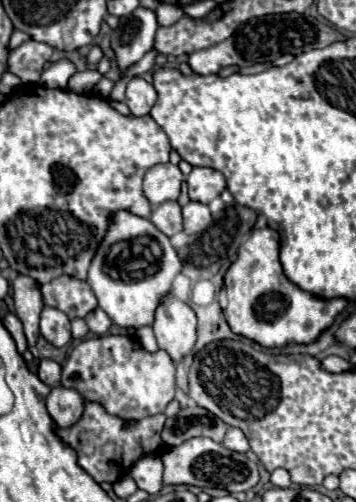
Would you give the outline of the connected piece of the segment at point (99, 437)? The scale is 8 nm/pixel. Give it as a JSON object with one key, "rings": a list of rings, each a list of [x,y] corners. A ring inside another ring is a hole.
{"rings":[[[83,400],[83,414],[79,418],[79,422],[75,422],[69,428],[55,428],[55,434],[63,440],[63,444],[67,444],[69,448],[73,448],[77,452],[79,458],[79,466],[97,482],[109,482],[115,484],[117,480],[125,478],[131,470],[131,466],[135,462],[139,462],[145,456],[161,456],[167,448],[167,444],[161,438],[161,430],[165,426],[165,416],[163,414],[155,414],[155,416],[147,416],[143,420],[137,420],[135,424],[129,424],[129,420],[121,418],[121,416],[113,416],[109,412],[105,412],[105,408],[99,402],[89,402]]]}

